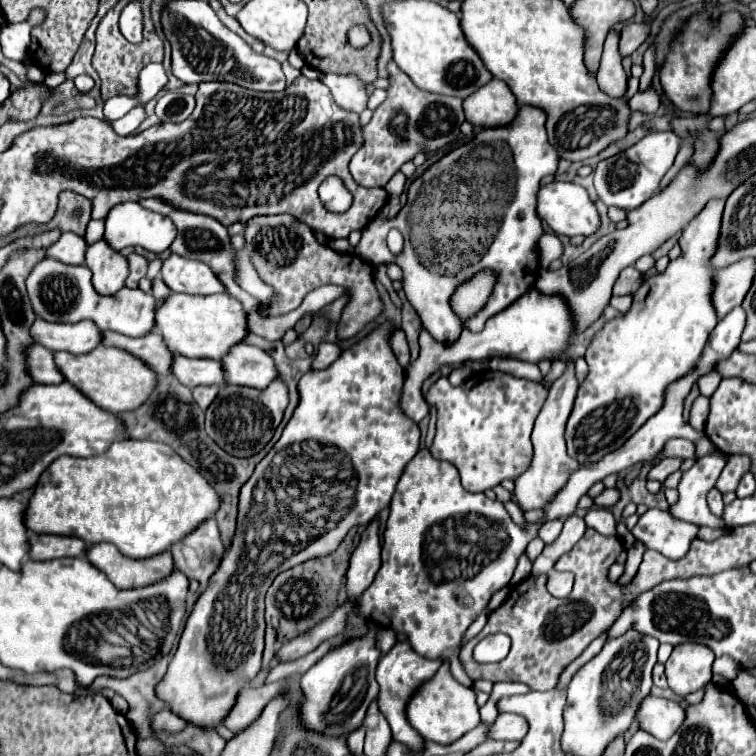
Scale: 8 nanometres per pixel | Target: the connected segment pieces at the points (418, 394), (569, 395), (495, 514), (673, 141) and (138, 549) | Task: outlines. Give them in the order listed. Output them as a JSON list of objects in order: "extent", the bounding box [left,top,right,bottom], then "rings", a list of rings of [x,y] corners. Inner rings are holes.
[{"extent":[402,287,576,423],"rings":[[[534,287],[528,289],[520,299],[516,299],[510,307],[490,317],[480,333],[462,331],[456,345],[442,345],[432,339],[428,331],[420,331],[420,357],[406,369],[406,381],[402,389],[402,411],[414,422],[418,423],[430,412],[430,405],[422,397],[422,383],[424,379],[434,373],[442,365],[462,365],[468,359],[482,359],[482,357],[510,357],[526,363],[538,365],[542,359],[550,363],[562,359],[562,353],[570,345],[574,337],[576,325],[572,323],[572,309],[564,301],[562,295],[544,295]]]},{"extent":[514,363,580,511],"rings":[[[568,363],[568,371],[550,385],[550,395],[536,419],[536,425],[532,431],[532,443],[534,443],[532,467],[528,467],[528,471],[520,475],[520,479],[516,479],[514,499],[522,511],[544,509],[560,491],[560,487],[568,483],[568,477],[580,469],[580,463],[566,453],[566,441],[564,441],[564,427],[572,411],[576,391],[578,391],[578,381],[574,377],[574,363]]]},{"extent":[360,449,538,679],"rings":[[[420,449],[416,453],[416,457],[404,467],[404,473],[400,479],[406,479],[404,481],[404,489],[400,489],[396,485],[394,495],[392,497],[392,503],[390,503],[390,517],[386,521],[386,531],[384,531],[384,543],[382,543],[382,567],[380,571],[376,573],[376,579],[374,583],[368,587],[368,591],[364,591],[364,595],[360,597],[360,611],[362,611],[362,617],[370,619],[376,623],[376,625],[388,625],[390,629],[394,629],[396,633],[404,633],[412,645],[412,649],[416,653],[420,653],[422,657],[428,657],[428,659],[446,659],[450,657],[454,651],[456,651],[456,661],[452,659],[450,661],[450,671],[454,675],[454,679],[470,679],[464,669],[460,667],[460,661],[458,661],[458,645],[460,645],[460,639],[464,635],[464,631],[474,623],[474,619],[484,611],[484,607],[488,605],[490,597],[502,589],[504,585],[510,583],[512,579],[512,573],[514,573],[514,567],[516,567],[516,561],[520,557],[520,553],[526,549],[526,545],[536,537],[536,529],[538,525],[532,525],[528,523],[528,531],[520,529],[508,515],[504,503],[496,501],[496,499],[488,499],[484,493],[468,493],[464,491],[464,487],[460,485],[460,479],[458,479],[458,471],[450,465],[450,463],[444,463],[444,461],[438,461],[430,455],[428,449]]]},{"extent":[594,131,680,211],"rings":[[[662,131],[662,133],[650,133],[630,149],[600,161],[594,169],[594,187],[600,201],[604,201],[608,207],[616,205],[626,211],[640,207],[658,189],[658,183],[672,167],[678,149],[680,149],[680,137],[674,135],[672,131]]]},{"extent":[26,439,218,559],"rings":[[[126,439],[114,443],[104,455],[88,459],[56,459],[38,479],[38,487],[28,503],[26,527],[34,533],[78,535],[78,539],[84,539],[88,545],[114,543],[118,551],[130,559],[148,559],[170,551],[174,543],[196,531],[204,521],[214,517],[218,509],[218,491],[192,465],[180,459],[172,447],[156,441]]]}]

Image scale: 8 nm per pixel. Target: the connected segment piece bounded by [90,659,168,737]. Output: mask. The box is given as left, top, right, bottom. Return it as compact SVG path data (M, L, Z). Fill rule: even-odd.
M160 659L160 663L154 663L150 669L136 673L128 679L98 679L90 685L90 689L98 691L102 687L110 687L118 695L122 695L130 703L128 721L136 729L138 737L152 737L152 731L148 731L148 715L164 707L164 703L160 703L154 695L154 685L164 677L166 663L166 659Z

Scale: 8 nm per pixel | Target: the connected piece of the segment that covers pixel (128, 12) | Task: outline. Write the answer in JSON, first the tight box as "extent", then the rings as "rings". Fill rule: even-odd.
{"extent":[120,1,142,43],"rings":[[[130,1],[124,9],[122,9],[122,15],[120,15],[120,29],[122,29],[122,35],[132,41],[132,43],[140,43],[142,39],[142,5],[140,1]]]}

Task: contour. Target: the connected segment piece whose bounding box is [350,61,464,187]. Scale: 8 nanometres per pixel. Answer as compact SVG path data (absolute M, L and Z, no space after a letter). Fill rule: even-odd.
M394 61L388 63L388 73L388 97L374 111L372 121L362 129L366 143L350 161L352 177L364 187L384 187L390 177L418 153L438 151L448 143L454 143L460 135L460 125L464 123L464 109L460 99L418 89Z

